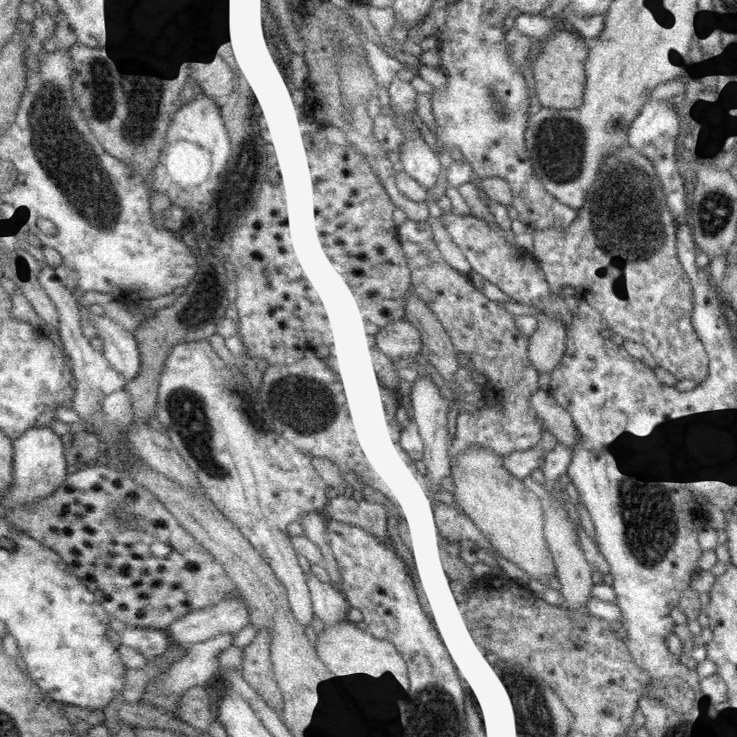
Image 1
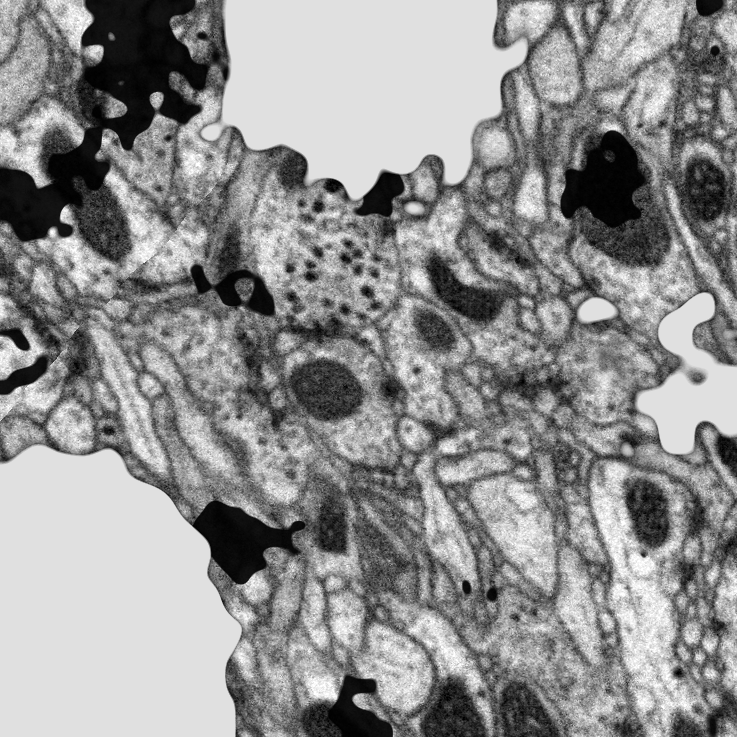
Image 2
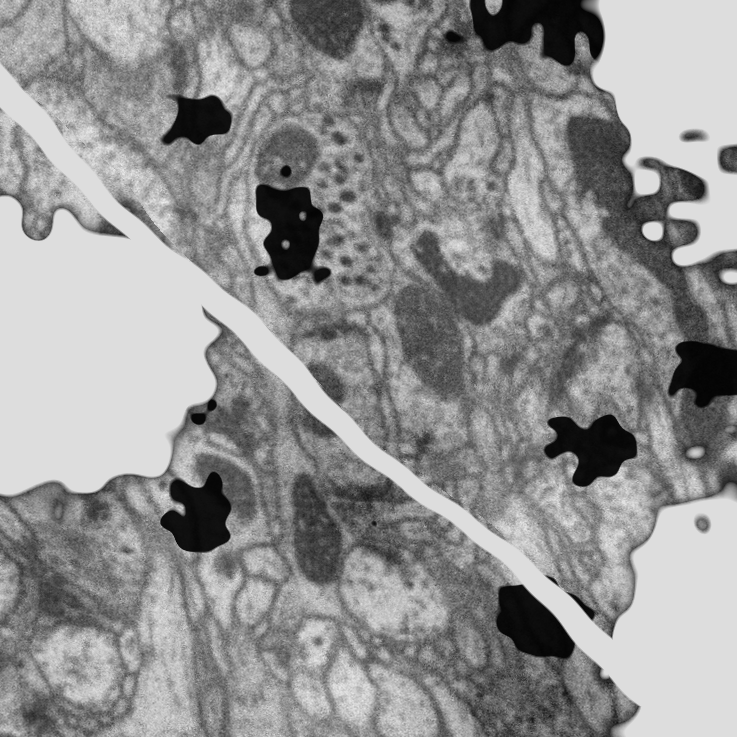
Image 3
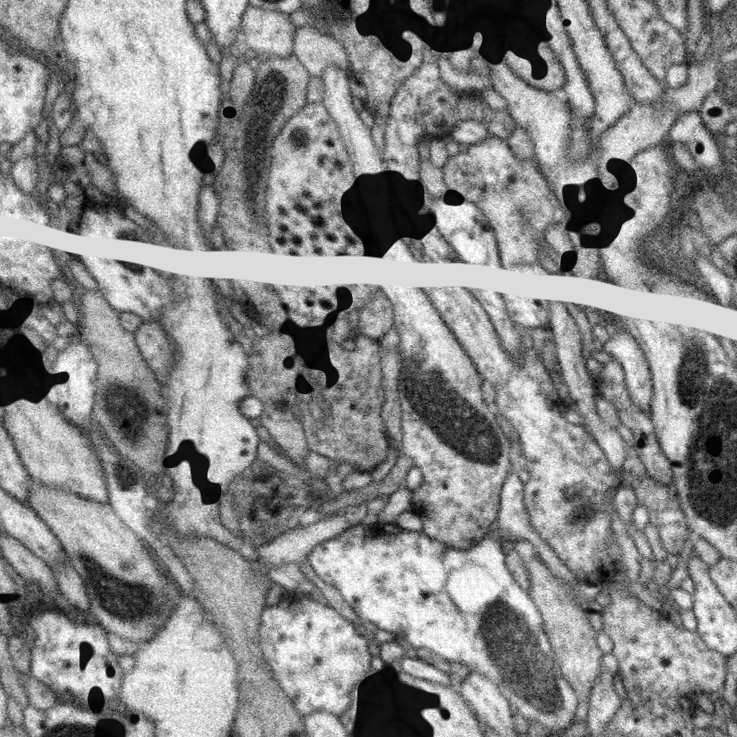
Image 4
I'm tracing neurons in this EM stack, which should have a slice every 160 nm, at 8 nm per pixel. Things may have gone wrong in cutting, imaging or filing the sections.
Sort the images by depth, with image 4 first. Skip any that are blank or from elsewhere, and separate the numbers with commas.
4, 3, 2, 1

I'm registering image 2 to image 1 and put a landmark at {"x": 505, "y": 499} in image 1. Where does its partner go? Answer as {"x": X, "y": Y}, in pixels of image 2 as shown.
{"x": 503, "y": 491}

